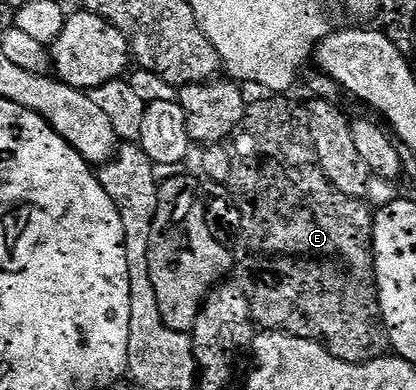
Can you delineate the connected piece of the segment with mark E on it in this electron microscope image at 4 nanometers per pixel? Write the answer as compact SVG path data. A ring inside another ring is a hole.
M288 96L265 98L268 98L265 102L256 102L253 106L251 103L245 109L244 119L236 125L236 130L231 136L232 171L227 183L236 209L240 212L240 229L234 243L234 278L239 282L242 292L246 292L252 321L264 332L289 334L295 338L310 340L322 347L330 356L343 362L369 362L375 358L383 358L389 353L390 347L388 333L384 327L384 317L380 311L380 293L376 287L376 259L372 257L373 211L361 199L351 198L338 192L338 188L334 188L334 184L330 184L330 180L322 172L312 147L312 133L308 127L308 115L305 107L291 102Z

